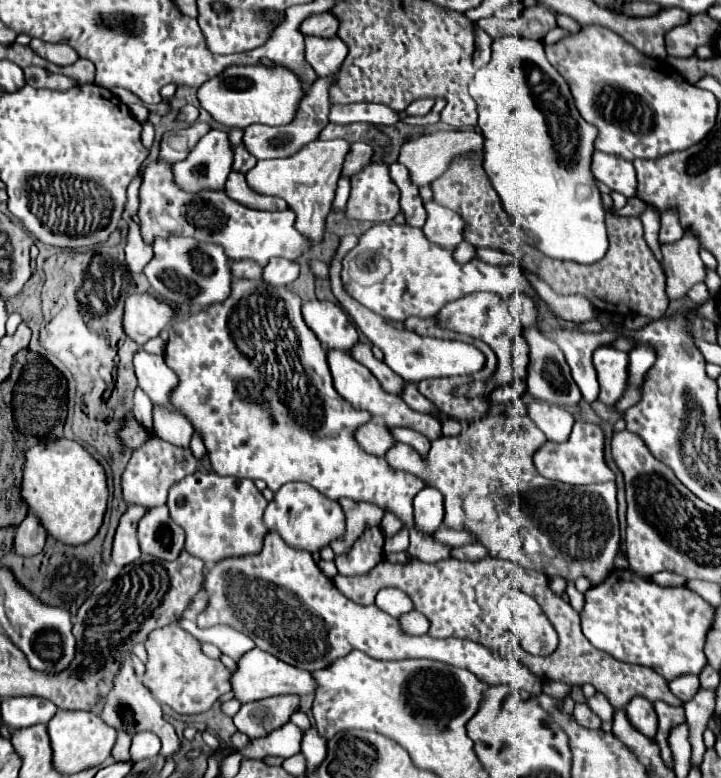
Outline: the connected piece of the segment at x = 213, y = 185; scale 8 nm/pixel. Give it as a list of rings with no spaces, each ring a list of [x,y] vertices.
[[[211,129],[207,135],[203,135],[199,139],[199,143],[191,149],[187,159],[171,165],[171,173],[175,175],[175,183],[179,183],[179,187],[187,193],[205,191],[205,189],[221,191],[225,185],[225,179],[231,171],[231,163],[233,163],[233,151],[231,151],[229,141],[227,141],[227,131]]]

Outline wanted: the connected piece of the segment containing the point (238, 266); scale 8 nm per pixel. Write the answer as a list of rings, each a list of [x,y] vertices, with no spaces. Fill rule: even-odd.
[[[229,259],[229,263],[231,263],[233,277],[237,277],[237,279],[261,279],[261,265],[257,265],[255,261]]]

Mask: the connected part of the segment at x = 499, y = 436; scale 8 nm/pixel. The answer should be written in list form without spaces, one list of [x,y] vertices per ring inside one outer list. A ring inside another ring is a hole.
[[[493,415],[469,425],[455,437],[431,441],[427,461],[423,461],[411,445],[401,441],[387,451],[385,459],[391,467],[415,473],[425,483],[437,487],[445,495],[443,525],[469,531],[491,557],[511,559],[547,577],[563,577],[567,581],[585,577],[591,587],[595,587],[595,583],[603,583],[613,571],[621,541],[615,481],[571,487],[541,477],[533,467],[533,455],[543,443],[547,443],[545,433],[537,429],[529,417]],[[471,493],[497,503],[499,517],[495,523],[475,523],[463,515],[461,501],[471,497]]]

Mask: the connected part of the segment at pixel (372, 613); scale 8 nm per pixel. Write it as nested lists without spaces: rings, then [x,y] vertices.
[[[269,531],[263,537],[263,551],[259,551],[259,555],[243,555],[243,559],[223,559],[223,563],[215,563],[205,573],[203,591],[207,593],[207,607],[203,613],[197,615],[197,627],[213,627],[219,623],[229,625],[239,633],[249,635],[249,639],[253,639],[259,649],[273,653],[277,659],[305,671],[317,671],[329,667],[335,659],[347,655],[353,649],[359,649],[375,659],[435,659],[449,663],[453,667],[467,669],[475,673],[481,681],[491,685],[509,683],[507,675],[509,663],[503,661],[497,653],[467,639],[453,639],[453,637],[433,639],[429,635],[421,637],[405,635],[399,629],[399,621],[381,611],[377,605],[365,607],[343,597],[337,591],[335,583],[321,573],[309,551],[287,547],[287,543],[283,543],[283,539],[273,531]]]

